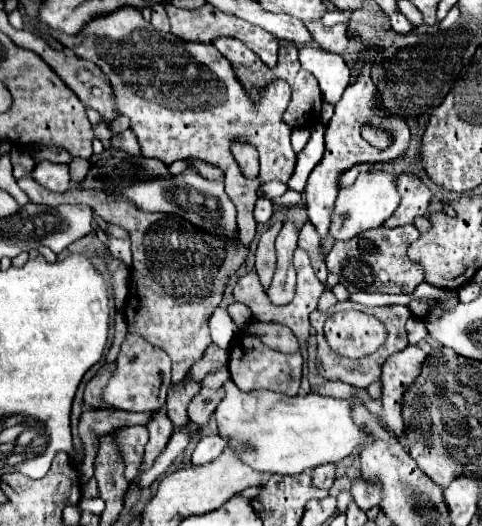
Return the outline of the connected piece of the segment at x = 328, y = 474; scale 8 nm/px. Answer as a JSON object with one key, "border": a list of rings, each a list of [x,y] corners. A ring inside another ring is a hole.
{"border":[[[320,465],[320,467],[314,467],[312,471],[312,481],[316,487],[320,489],[330,489],[332,483],[334,483],[334,473],[336,473],[336,465]]]}

